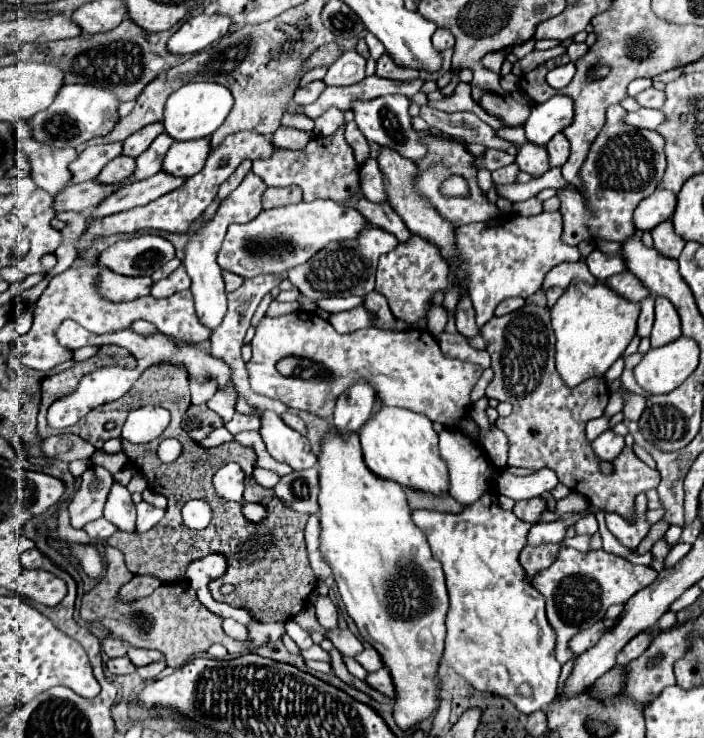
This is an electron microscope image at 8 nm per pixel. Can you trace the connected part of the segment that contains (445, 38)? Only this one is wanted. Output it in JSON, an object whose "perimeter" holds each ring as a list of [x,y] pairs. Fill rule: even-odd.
{"perimeter":[[[438,29],[432,37],[432,45],[438,53],[442,53],[444,49],[450,49],[454,47],[454,35],[450,31],[444,31],[444,29]]]}

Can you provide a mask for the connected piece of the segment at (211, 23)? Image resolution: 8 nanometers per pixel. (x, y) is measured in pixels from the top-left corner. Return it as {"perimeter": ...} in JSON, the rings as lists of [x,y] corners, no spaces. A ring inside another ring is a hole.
{"perimeter":[[[196,15],[190,17],[182,27],[168,39],[168,51],[176,55],[198,53],[216,39],[228,33],[230,19],[226,15]]]}

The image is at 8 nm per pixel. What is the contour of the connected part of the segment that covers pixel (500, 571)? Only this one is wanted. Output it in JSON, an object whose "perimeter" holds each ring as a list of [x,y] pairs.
{"perimeter":[[[486,491],[478,501],[466,505],[460,513],[414,509],[412,521],[424,531],[432,547],[432,555],[442,563],[450,593],[450,611],[446,617],[448,637],[440,667],[450,667],[478,691],[506,697],[520,713],[528,715],[544,709],[556,697],[556,683],[562,667],[554,657],[556,635],[546,619],[544,597],[532,587],[524,567],[518,561],[532,525],[516,519],[512,511],[502,509],[496,491]]]}

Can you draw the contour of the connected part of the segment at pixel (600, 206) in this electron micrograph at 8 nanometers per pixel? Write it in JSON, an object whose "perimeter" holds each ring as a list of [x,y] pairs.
{"perimeter":[[[612,105],[606,111],[606,125],[592,143],[592,151],[580,169],[580,181],[584,191],[566,183],[558,189],[560,213],[563,219],[562,241],[568,245],[578,245],[588,239],[624,241],[634,233],[632,213],[638,203],[652,195],[666,173],[664,137],[656,131],[636,129],[624,123],[626,109]]]}

